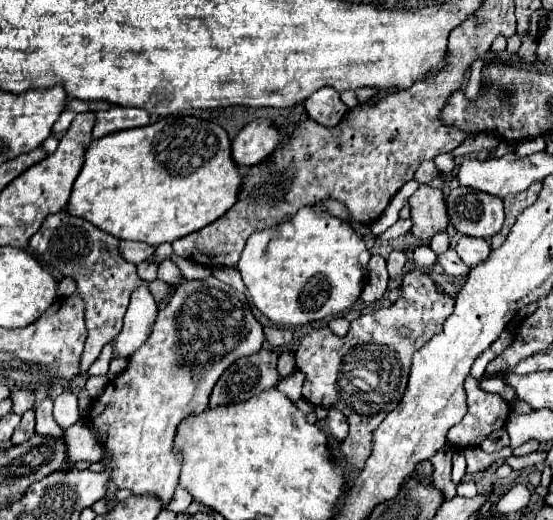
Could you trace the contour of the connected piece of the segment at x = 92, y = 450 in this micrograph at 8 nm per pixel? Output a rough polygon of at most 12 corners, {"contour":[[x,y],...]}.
{"contour":[[84,419],[66,433],[68,463],[102,457],[96,433]]}

